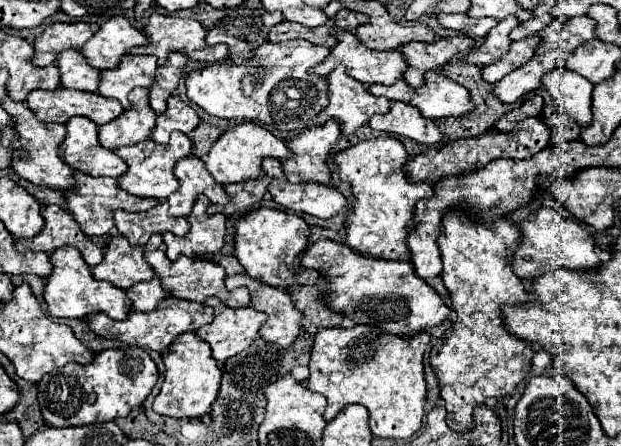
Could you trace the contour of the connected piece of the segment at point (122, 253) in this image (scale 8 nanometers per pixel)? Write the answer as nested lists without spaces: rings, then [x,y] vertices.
[[[113,231],[109,243],[105,245],[103,261],[91,269],[91,275],[95,279],[105,279],[119,289],[127,289],[137,281],[149,281],[155,277],[155,273],[143,255],[149,249],[157,249],[161,243],[161,235],[155,233],[147,245],[131,247],[125,235]]]

